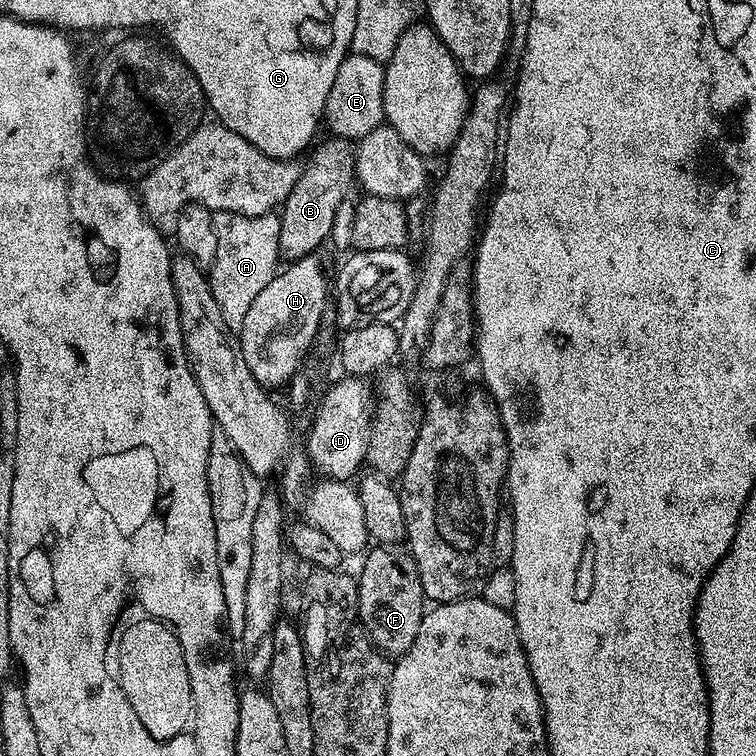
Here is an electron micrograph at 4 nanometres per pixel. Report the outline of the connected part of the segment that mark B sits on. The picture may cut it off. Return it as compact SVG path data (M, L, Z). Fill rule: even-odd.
M332 136L328 140L321 139L311 149L312 157L308 165L303 165L298 182L294 190L284 199L282 215L280 216L280 251L285 261L291 262L301 260L304 256L313 255L320 243L327 241L332 234L334 226L334 214L338 214L338 206L346 199L349 199L352 184L354 188L354 177L356 174L356 144L353 141L345 140L342 136Z

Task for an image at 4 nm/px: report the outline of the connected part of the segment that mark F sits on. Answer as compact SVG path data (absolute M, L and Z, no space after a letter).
M380 542L369 547L364 558L364 565L358 571L360 622L381 652L392 658L402 657L410 646L414 646L414 637L426 611L418 566L407 547L392 542Z

